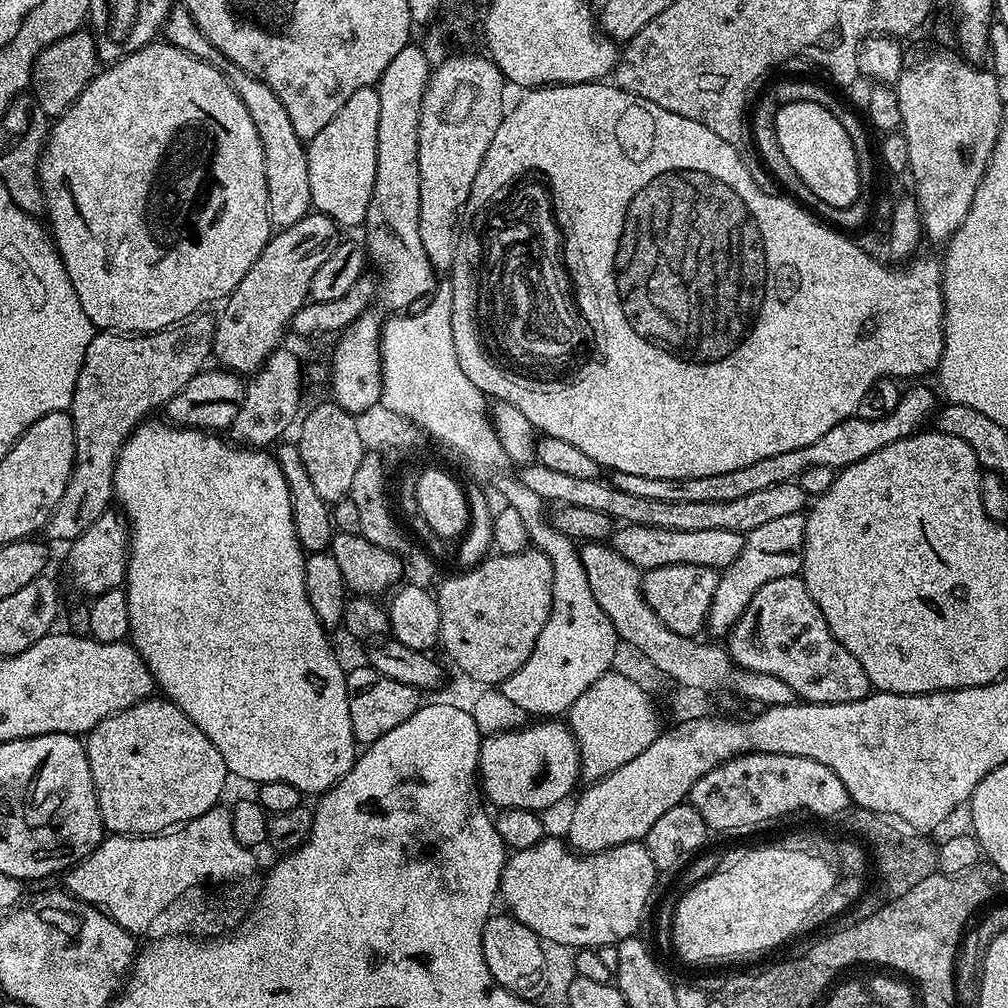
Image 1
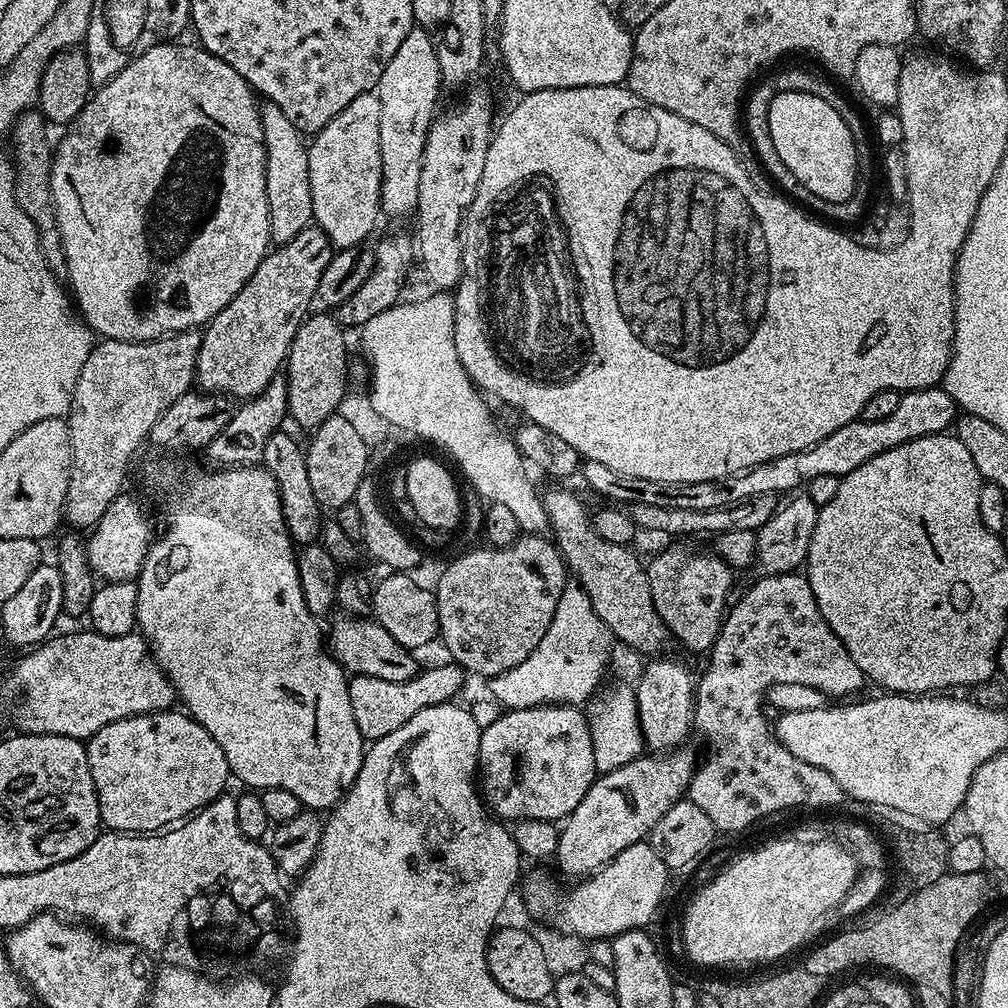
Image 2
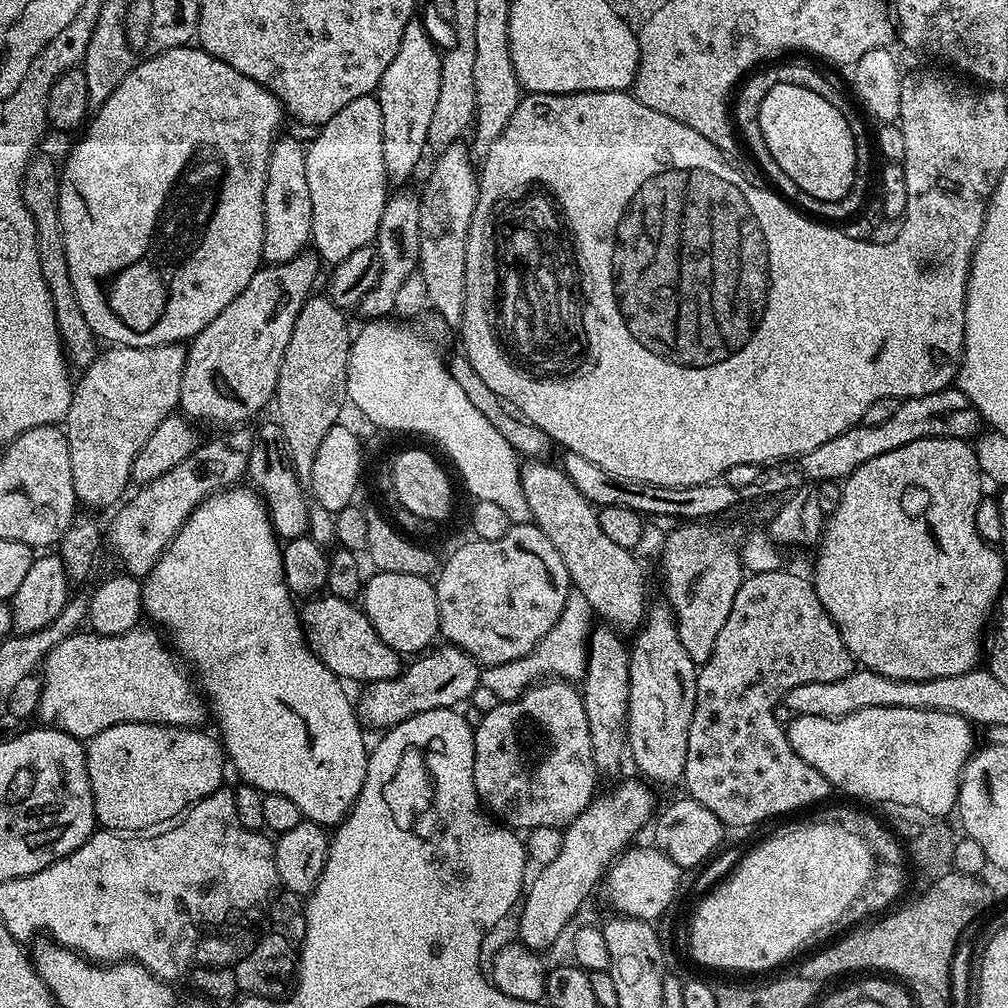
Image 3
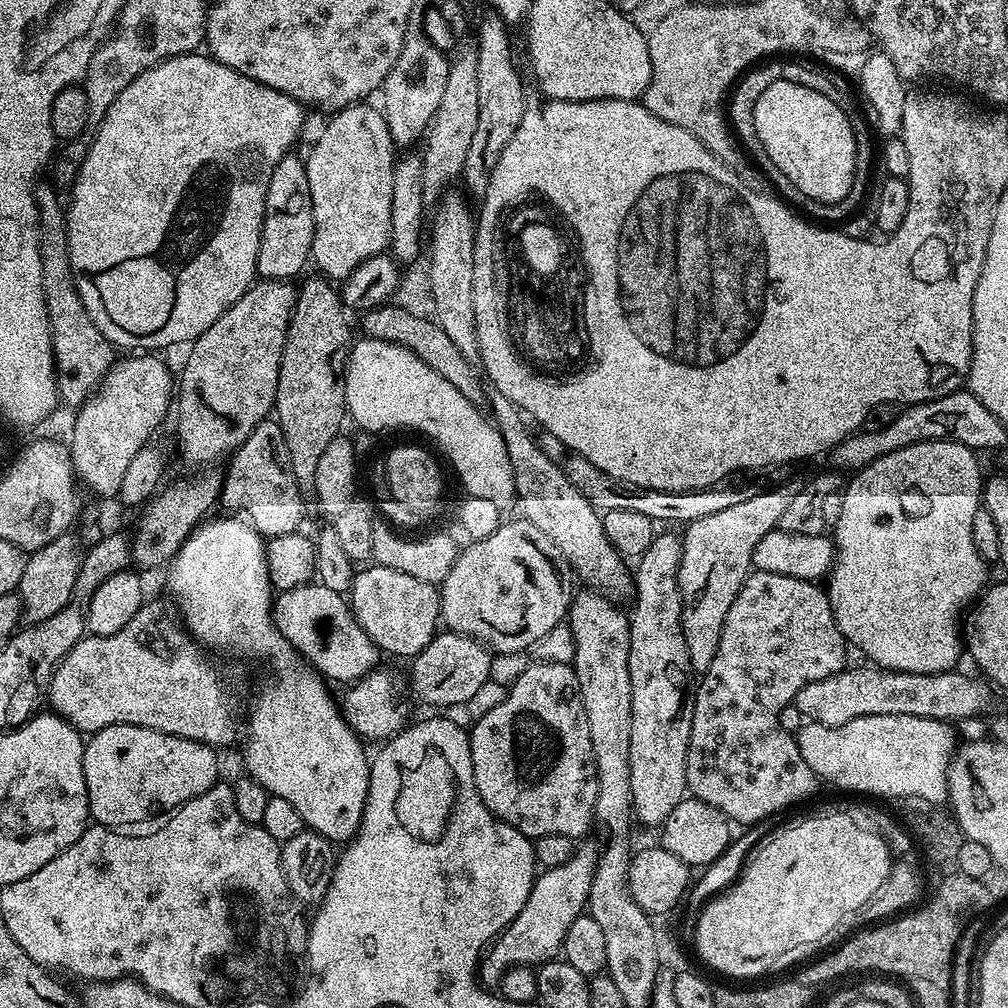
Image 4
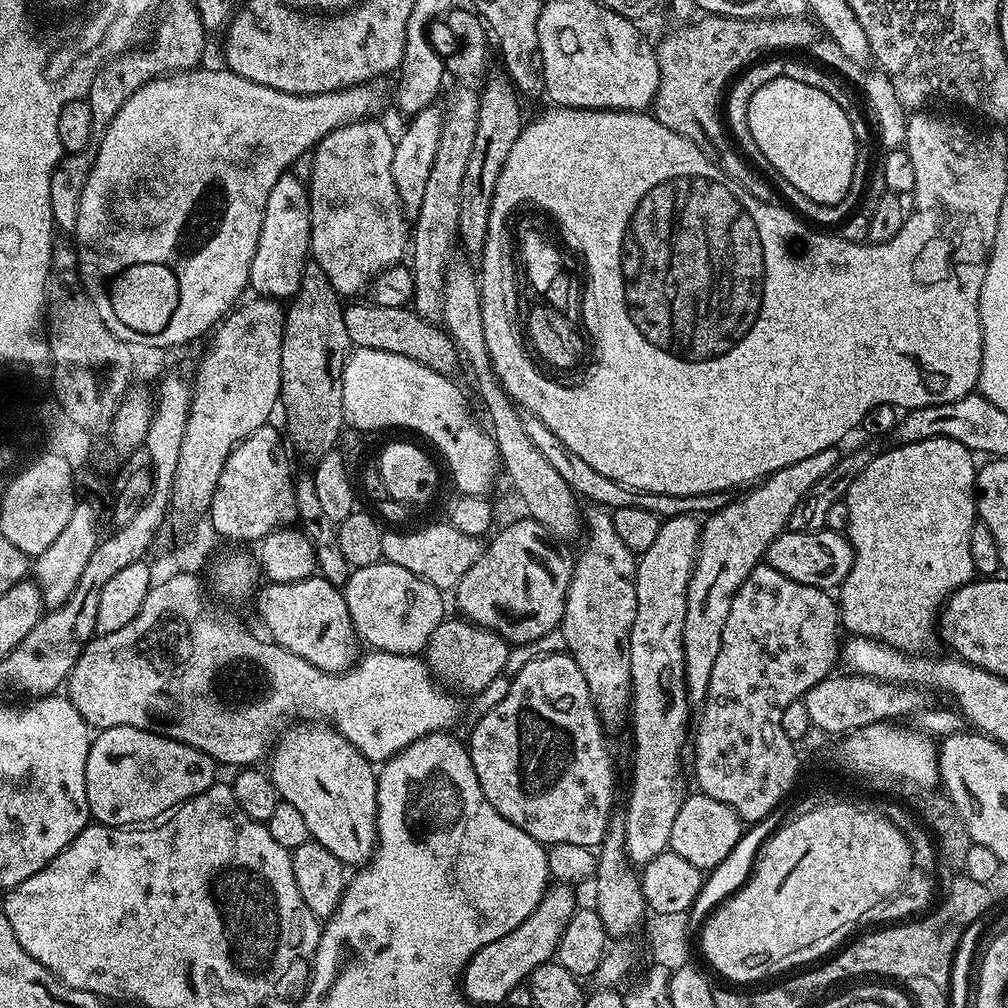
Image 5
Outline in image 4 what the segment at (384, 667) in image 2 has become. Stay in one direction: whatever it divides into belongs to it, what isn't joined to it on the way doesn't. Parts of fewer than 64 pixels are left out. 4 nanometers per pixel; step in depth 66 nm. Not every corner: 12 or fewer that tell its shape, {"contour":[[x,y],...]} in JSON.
{"contour":[[319,582],[279,593],[276,629],[325,681],[377,671],[352,605]]}

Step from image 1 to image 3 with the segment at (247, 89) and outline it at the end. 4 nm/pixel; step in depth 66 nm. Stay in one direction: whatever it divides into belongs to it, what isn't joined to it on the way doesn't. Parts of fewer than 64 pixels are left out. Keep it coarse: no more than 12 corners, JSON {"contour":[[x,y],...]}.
{"contour":[[277,135],[266,170],[264,264],[309,247],[305,141]]}

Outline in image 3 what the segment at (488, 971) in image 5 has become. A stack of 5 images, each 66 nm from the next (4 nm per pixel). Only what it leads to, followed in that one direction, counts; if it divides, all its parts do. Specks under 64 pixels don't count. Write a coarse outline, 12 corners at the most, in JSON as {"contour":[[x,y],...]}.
{"contour":[[622,781],[563,829],[527,885],[519,943],[550,947],[598,888],[656,796]]}

